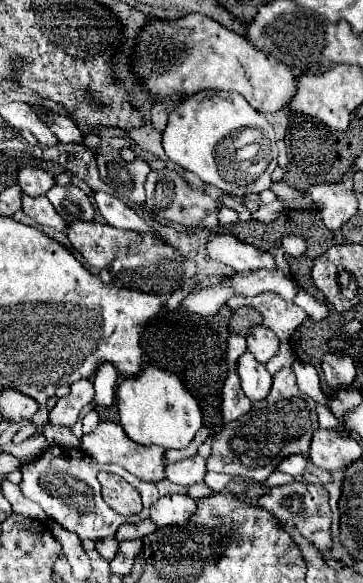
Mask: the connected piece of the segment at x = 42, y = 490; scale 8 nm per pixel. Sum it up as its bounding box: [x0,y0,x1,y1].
[20,446,158,540]

